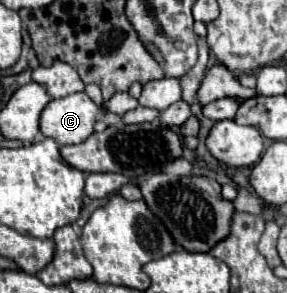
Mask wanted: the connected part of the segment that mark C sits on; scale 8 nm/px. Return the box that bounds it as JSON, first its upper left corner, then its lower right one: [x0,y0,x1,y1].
[39,93,99,145]

